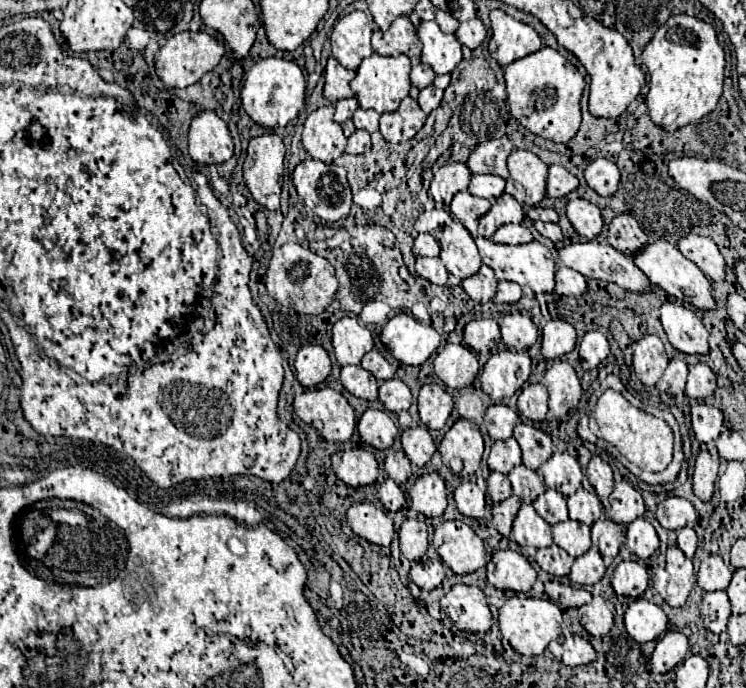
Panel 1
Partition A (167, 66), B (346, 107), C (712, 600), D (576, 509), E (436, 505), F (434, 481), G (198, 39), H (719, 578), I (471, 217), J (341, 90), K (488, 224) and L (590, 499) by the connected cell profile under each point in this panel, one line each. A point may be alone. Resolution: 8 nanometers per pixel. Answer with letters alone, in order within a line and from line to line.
A G
B
C
D L
E F
H
I
J
K

